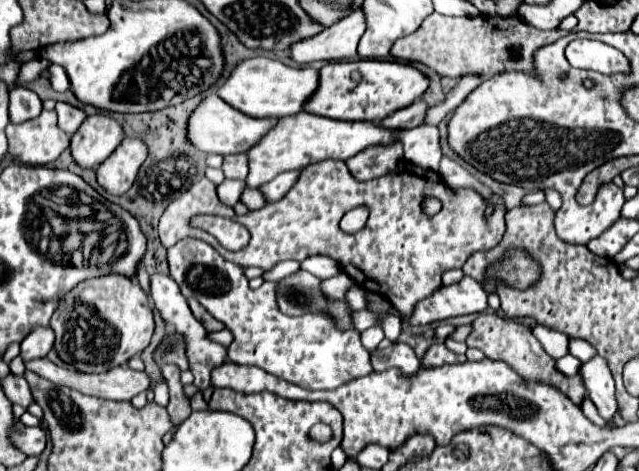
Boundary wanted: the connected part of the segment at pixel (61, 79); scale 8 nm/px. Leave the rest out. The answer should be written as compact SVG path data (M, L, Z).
M49 65L49 81L51 81L51 87L55 91L67 91L69 89L69 81L67 81L67 73L59 67L59 65Z

